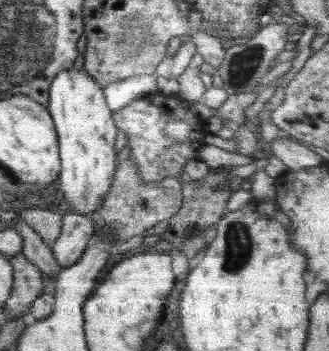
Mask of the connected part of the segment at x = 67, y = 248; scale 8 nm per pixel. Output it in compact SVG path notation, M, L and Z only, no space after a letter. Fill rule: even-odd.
M69 210L61 222L61 232L53 243L52 252L57 264L66 269L77 263L88 247L97 231L97 219L95 216L79 214L77 210Z

